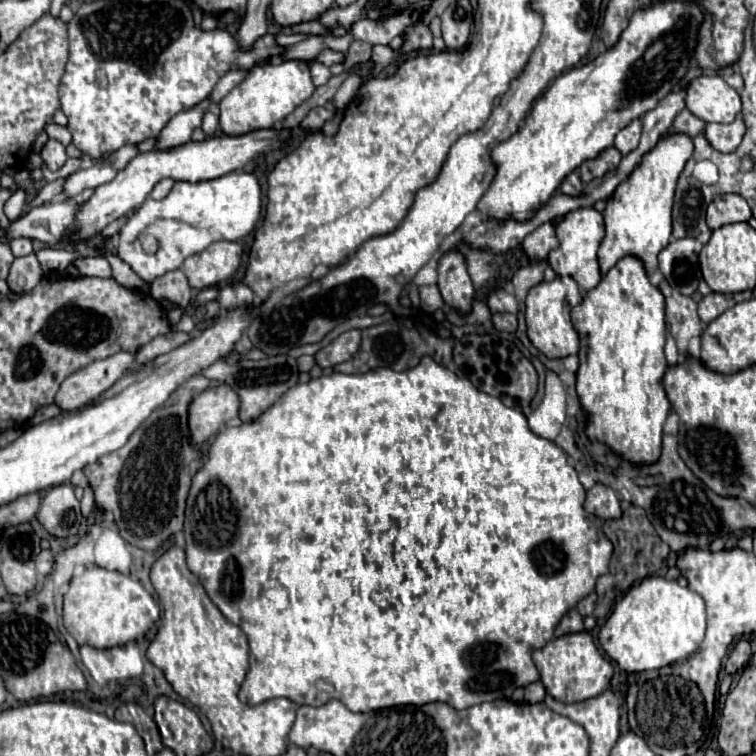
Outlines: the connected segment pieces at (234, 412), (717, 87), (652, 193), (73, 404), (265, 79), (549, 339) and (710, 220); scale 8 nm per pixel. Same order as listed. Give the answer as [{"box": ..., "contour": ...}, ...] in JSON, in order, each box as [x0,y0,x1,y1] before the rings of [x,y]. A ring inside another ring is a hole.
[{"box":[190,385,240,445],"contour":[[[214,385],[194,397],[190,405],[190,437],[194,445],[208,441],[228,421],[238,417],[240,397],[228,385]]]},{"box":[686,75,742,123],"contour":[[[702,75],[690,81],[686,107],[706,123],[732,123],[742,109],[742,101],[720,75]]]},{"box":[598,133,694,275],"contour":[[[666,133],[660,137],[656,147],[642,155],[640,165],[622,181],[616,191],[608,197],[604,209],[606,237],[600,245],[598,259],[600,269],[606,273],[620,257],[632,253],[646,265],[648,275],[658,269],[658,253],[668,245],[672,233],[672,203],[678,177],[688,159],[694,155],[692,137],[686,133]]]},{"box":[54,353,134,411],"contour":[[[116,353],[108,359],[94,361],[62,381],[54,403],[60,411],[76,411],[100,397],[100,393],[110,389],[132,367],[134,353]]]},{"box":[220,61,314,135],"contour":[[[284,61],[280,65],[254,67],[250,75],[236,85],[220,105],[220,129],[226,135],[244,135],[256,129],[268,129],[284,121],[302,101],[314,93],[310,69],[306,61]]]},{"box":[525,277,580,359],"contour":[[[556,277],[554,281],[542,281],[534,285],[526,297],[525,320],[528,325],[528,339],[550,359],[562,359],[576,355],[580,349],[580,335],[572,325],[570,309],[580,303],[580,289],[572,277]]]},{"box":[706,193,752,231],"contour":[[[726,193],[726,195],[714,197],[714,201],[708,205],[706,223],[714,231],[728,223],[748,221],[750,217],[752,217],[752,211],[750,211],[746,199],[736,193]]]}]

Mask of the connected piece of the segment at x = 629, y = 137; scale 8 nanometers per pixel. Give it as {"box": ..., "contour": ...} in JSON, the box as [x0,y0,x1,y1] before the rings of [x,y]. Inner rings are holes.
{"box":[614,119,642,155],"contour":[[[640,119],[630,121],[630,123],[628,123],[624,129],[620,129],[620,133],[616,135],[614,147],[616,147],[622,155],[628,155],[632,149],[638,147],[640,133],[642,133],[642,121],[640,121]]]}

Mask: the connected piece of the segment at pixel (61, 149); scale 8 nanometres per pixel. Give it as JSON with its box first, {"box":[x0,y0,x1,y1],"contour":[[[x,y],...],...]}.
{"box":[40,139,68,171],"contour":[[[48,139],[48,143],[44,145],[40,155],[42,155],[42,159],[44,159],[44,163],[46,163],[46,167],[50,171],[58,171],[68,159],[66,147],[60,141],[56,141],[56,139]]]}

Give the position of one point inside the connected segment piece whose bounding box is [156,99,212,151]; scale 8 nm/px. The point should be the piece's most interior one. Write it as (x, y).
(178, 131)

